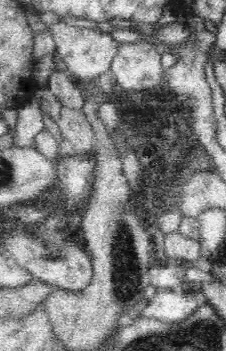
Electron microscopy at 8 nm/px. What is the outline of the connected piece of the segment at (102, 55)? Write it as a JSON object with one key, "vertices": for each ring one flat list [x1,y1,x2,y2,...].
{"vertices":[[64,22,53,24,51,28,57,55,61,57,65,69,77,77,79,83,89,85,105,71,110,71,110,67,117,53,117,45,109,32,102,32,96,28,77,27]]}

